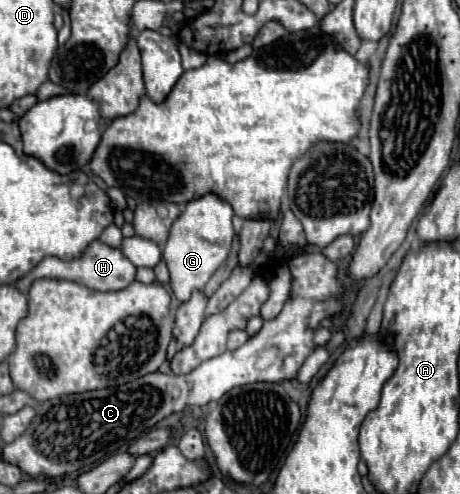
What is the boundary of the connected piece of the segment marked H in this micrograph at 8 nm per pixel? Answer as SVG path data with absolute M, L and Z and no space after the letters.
M92 241L86 251L78 257L78 259L70 259L70 261L64 261L64 259L58 259L58 257L46 257L42 259L42 263L38 263L38 267L34 267L32 271L28 271L22 279L16 281L16 287L22 291L22 293L28 293L30 285L36 281L36 279L42 279L42 277L50 277L50 279L66 279L66 281L76 281L80 285L86 285L90 289L96 289L96 291L118 291L118 289L124 289L128 287L134 279L136 279L136 267L122 255L120 249L116 247L110 247L102 241Z

